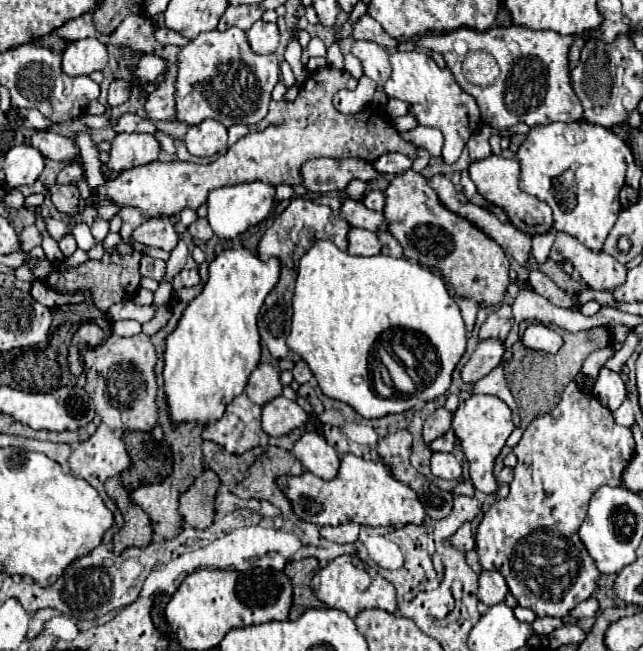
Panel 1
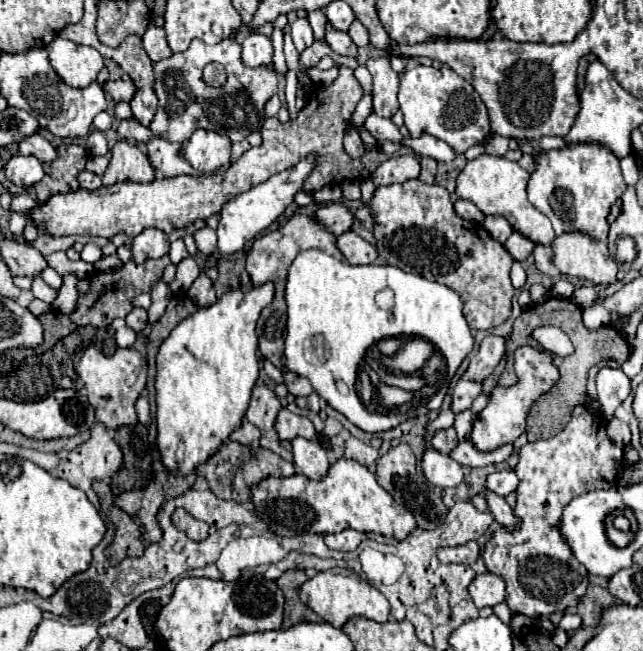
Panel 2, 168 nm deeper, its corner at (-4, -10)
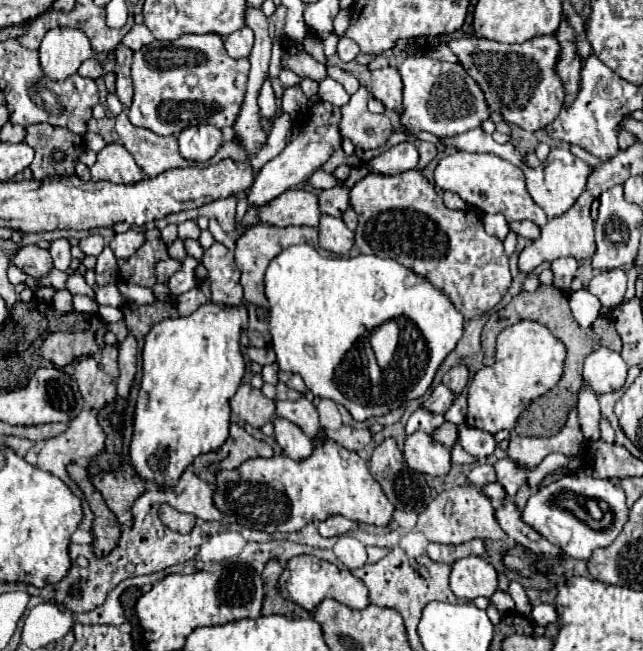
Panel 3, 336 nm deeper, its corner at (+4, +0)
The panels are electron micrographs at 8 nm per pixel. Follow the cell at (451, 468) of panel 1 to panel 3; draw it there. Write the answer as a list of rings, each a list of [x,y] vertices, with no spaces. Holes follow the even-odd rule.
[[[414,432],[404,442],[406,464],[422,474],[446,476],[450,472],[450,450],[426,432]]]

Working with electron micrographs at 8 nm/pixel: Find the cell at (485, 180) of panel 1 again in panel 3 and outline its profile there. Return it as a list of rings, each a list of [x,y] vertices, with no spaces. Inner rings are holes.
[[[464,150],[448,154],[440,158],[438,166],[434,168],[434,184],[440,190],[450,190],[458,194],[466,204],[480,208],[486,214],[494,214],[494,212],[504,214],[508,222],[532,220],[538,226],[544,226],[548,222],[544,210],[534,204],[532,196],[528,196],[524,184],[524,172],[496,154],[472,154]]]

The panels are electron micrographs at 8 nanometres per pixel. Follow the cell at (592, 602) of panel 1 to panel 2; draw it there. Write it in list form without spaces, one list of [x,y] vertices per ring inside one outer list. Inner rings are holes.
[[[564,614],[564,618],[560,620],[560,628],[566,630],[568,634],[576,632],[582,626],[582,618],[578,614]]]

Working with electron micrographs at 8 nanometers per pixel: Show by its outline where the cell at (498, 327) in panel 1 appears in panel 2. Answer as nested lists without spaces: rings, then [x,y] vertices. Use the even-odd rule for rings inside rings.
[[[486,336],[478,348],[476,358],[470,362],[464,378],[466,380],[484,380],[504,358],[506,354],[506,338],[502,336]]]

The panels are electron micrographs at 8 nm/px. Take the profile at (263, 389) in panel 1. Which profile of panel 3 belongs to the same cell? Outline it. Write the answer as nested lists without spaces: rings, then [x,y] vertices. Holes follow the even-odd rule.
[[[242,384],[238,388],[238,392],[230,400],[230,406],[232,406],[232,412],[240,416],[242,422],[254,428],[262,428],[276,414],[274,402],[266,398],[262,390],[252,388],[250,384]]]

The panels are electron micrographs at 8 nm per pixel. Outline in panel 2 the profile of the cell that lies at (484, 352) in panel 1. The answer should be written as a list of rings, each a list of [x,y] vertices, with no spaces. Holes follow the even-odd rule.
[[[464,378],[458,380],[452,392],[452,410],[456,414],[462,410],[468,410],[480,392],[482,392],[482,382],[464,382]]]

